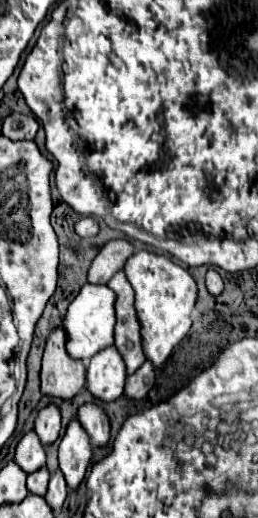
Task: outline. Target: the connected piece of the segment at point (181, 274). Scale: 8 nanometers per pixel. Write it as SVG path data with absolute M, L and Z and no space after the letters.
M141 249L135 255L131 255L123 269L127 273L129 283L135 289L135 307L141 321L145 355L149 361L161 367L175 349L175 345L179 345L191 329L191 313L197 301L197 283L171 257L157 255L147 249Z

